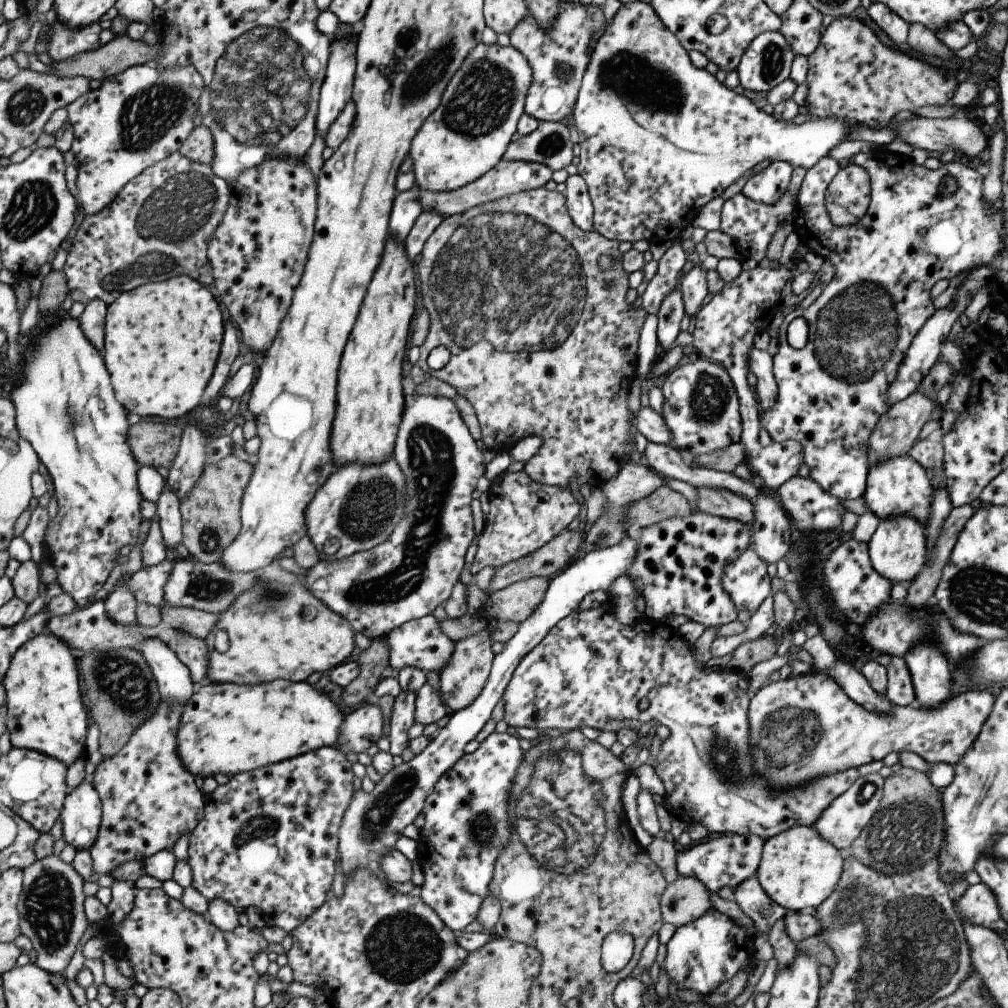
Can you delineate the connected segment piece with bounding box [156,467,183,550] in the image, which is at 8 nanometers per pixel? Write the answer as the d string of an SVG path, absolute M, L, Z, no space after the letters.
M159 467L156 470L166 480L164 490L156 502L158 522L163 534L163 544L166 544L165 548L172 550L181 543L183 537L181 510L179 508L180 499L174 490L168 486L168 468Z

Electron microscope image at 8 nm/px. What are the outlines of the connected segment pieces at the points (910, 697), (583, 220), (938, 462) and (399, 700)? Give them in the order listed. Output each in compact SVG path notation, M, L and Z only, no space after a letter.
M891 656L887 667L887 689L885 696L896 706L915 704L916 693L914 683L906 660L899 656Z
M572 175L565 181L566 206L572 220L584 231L594 231L593 202L586 181L580 175Z
M928 437L918 440L908 453L928 471L934 485L947 488L943 464L943 445L940 442L930 440Z
M401 690L396 696L390 723L389 753L392 756L400 756L404 748L409 746L408 730L414 724L416 692Z

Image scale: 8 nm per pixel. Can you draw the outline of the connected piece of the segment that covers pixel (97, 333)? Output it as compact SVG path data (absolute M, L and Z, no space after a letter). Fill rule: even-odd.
M92 300L86 304L83 313L80 315L80 326L88 342L103 354L105 318L107 313L107 304L104 300Z

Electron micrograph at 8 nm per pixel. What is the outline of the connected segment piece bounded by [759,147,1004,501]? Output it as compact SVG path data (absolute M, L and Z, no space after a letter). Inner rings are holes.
M881 147L874 151L867 153L860 152L858 156L851 158L852 166L860 167L867 170L871 180L871 201L867 208L866 214L856 222L856 224L849 225L847 228L832 224L830 220L830 214L826 210L826 190L828 185L832 182L832 179L840 168L840 162L831 158L829 155L818 160L810 170L805 172L802 184L798 189L796 212L794 213L794 231L798 234L800 239L799 244L808 248L814 254L822 256L828 262L832 262L836 266L836 274L834 278L829 282L822 290L822 294L818 296L817 300L808 306L808 308L801 308L800 311L794 311L790 313L783 321L783 325L779 328L779 335L777 339L780 341L780 348L778 352L773 356L773 368L774 376L776 378L776 384L778 384L778 398L776 402L760 413L760 426L766 428L769 432L771 439L776 442L783 442L786 439L794 439L796 442L802 444L802 450L804 450L804 464L810 468L810 478L822 486L824 492L828 492L830 496L839 498L840 500L856 500L863 496L866 481L868 480L868 440L876 424L891 406L888 406L888 388L894 378L897 376L898 368L902 360L904 360L906 351L908 350L911 342L913 341L916 333L924 326L924 323L930 318L937 308L934 304L934 298L931 296L932 287L943 278L951 279L960 276L962 272L967 272L976 267L992 264L992 261L998 252L1002 252L1004 248L1004 236L1002 236L1002 228L1004 228L1004 214L1002 214L1001 202L996 202L994 206L986 204L984 198L982 198L982 188L984 188L983 172L971 169L960 162L950 161L942 163L938 169L927 169L924 165L916 165L910 155L902 153L891 153L886 148ZM944 176L952 176L956 178L958 182L958 190L956 194L940 194L940 184L944 182ZM798 315L802 318L806 318L808 322L809 334L808 343L804 348L797 350L792 348L786 340L786 331L788 324L794 320Z

